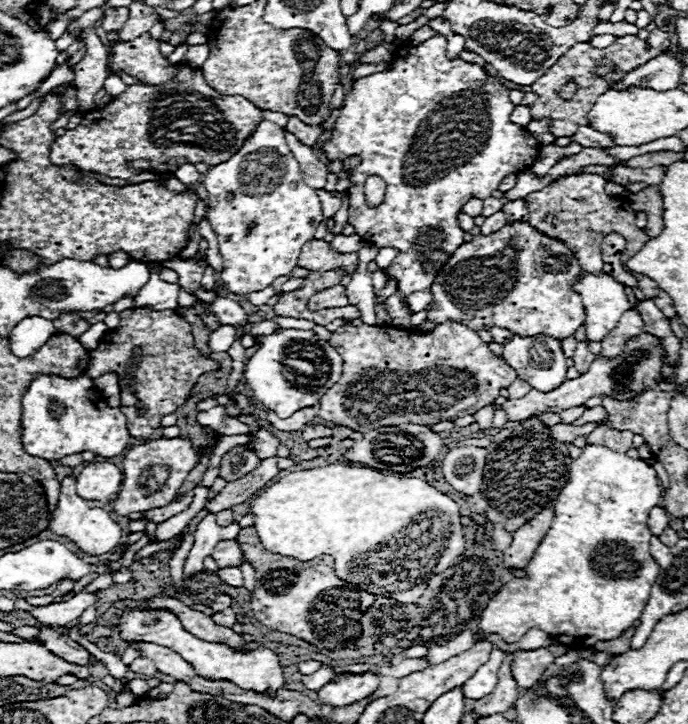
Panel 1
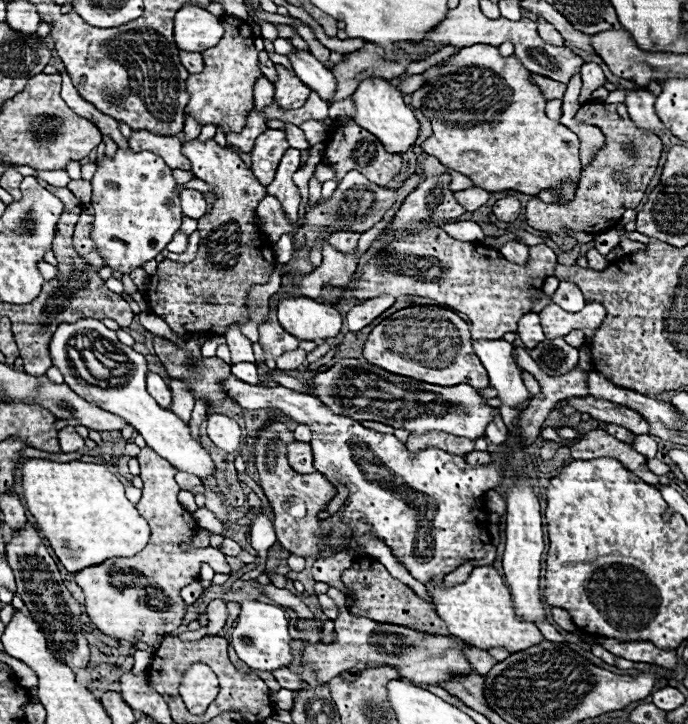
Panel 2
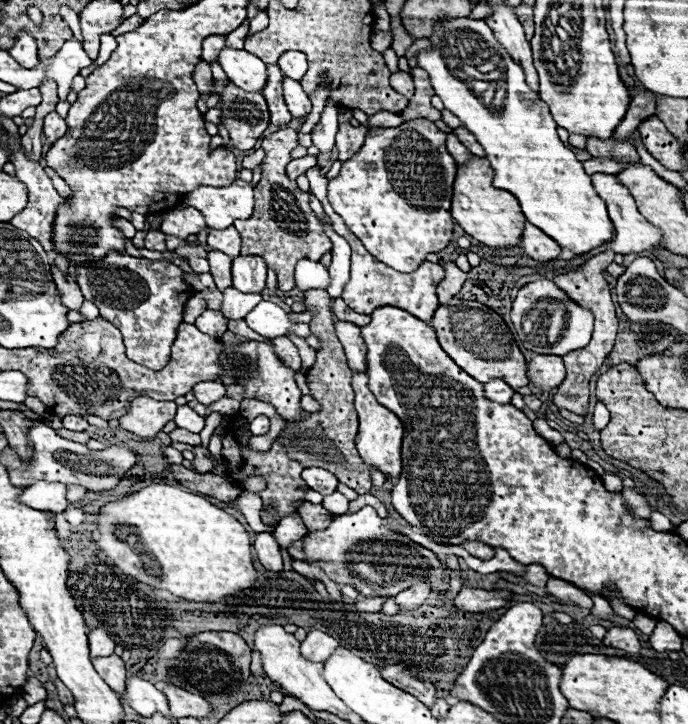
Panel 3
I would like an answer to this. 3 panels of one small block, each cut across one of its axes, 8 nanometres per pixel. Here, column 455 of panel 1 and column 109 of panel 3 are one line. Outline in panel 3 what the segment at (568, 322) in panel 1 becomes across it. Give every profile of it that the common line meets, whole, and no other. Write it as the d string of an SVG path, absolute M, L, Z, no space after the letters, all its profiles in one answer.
M112 252L98 266L78 266L76 280L84 298L100 308L100 316L120 328L130 360L150 370L162 370L170 362L170 346L182 324L184 304L192 296L178 266Z

